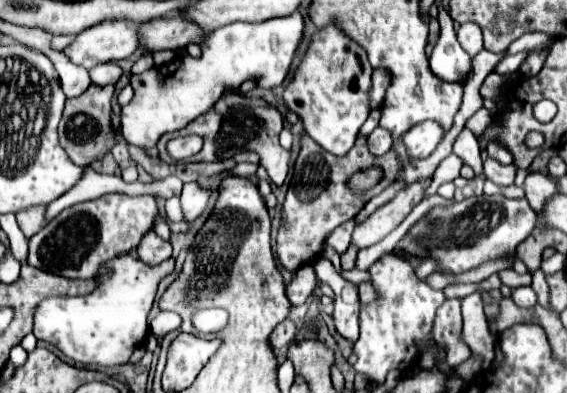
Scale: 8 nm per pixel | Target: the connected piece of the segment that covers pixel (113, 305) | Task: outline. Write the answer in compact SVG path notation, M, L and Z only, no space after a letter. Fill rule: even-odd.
M130 253L112 257L96 271L98 287L92 293L42 301L34 315L34 335L52 343L68 359L82 365L112 367L128 363L132 351L140 347L150 333L148 313L152 309L158 283L174 269L174 257L158 265L146 265Z

